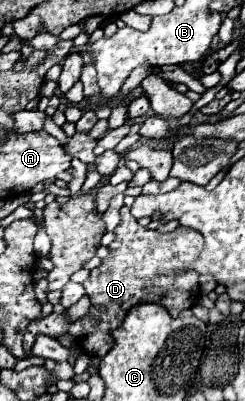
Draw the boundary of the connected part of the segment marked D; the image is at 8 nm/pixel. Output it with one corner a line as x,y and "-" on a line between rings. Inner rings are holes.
130,207
120,209
122,223
114,231
114,241
108,245
110,253
102,259
100,267
90,271
86,279
86,295
92,305
86,317
78,319
86,327
86,335
76,339
76,347
94,357
104,357
112,349
110,331
116,329
126,317
128,309
138,303
158,303
168,309
172,317
178,317
180,311
192,307
198,301
198,273
186,271
180,277
160,277
160,263
194,263
198,259
204,239
198,231
178,227
174,233
158,233
154,229
138,225
130,215
-
90,313
96,313
90,317

